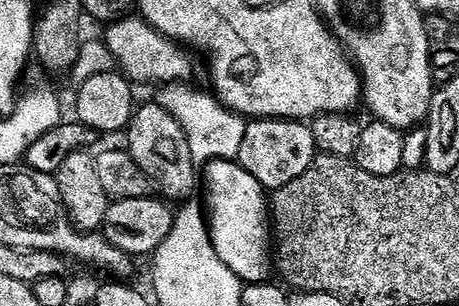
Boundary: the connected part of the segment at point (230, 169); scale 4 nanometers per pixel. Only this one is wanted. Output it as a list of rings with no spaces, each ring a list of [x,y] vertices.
[[[214,160],[206,165],[201,184],[207,187],[205,216],[211,230],[211,244],[217,250],[217,258],[237,274],[244,285],[262,284],[273,272],[267,259],[273,256],[273,228],[269,223],[269,196],[235,160]]]

